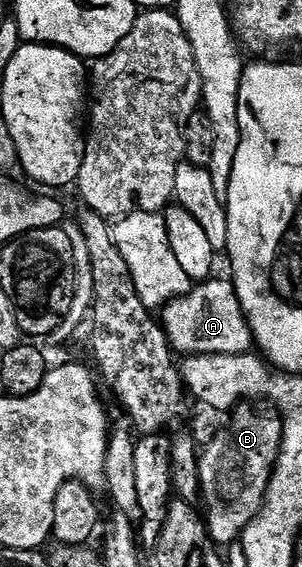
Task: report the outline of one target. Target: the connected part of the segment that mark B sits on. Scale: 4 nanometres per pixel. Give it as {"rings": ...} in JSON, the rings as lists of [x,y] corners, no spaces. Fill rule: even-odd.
{"rings":[[[243,401],[234,407],[228,415],[230,420],[219,426],[214,440],[205,444],[198,455],[200,503],[206,506],[204,523],[210,539],[218,545],[230,543],[233,539],[235,542],[254,519],[266,492],[270,472],[274,470],[274,462],[282,449],[282,416],[269,406],[254,405]]]}

